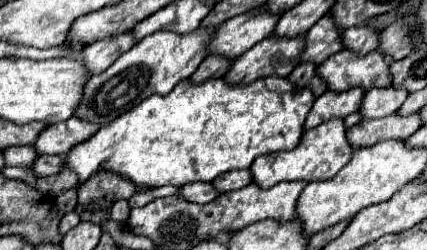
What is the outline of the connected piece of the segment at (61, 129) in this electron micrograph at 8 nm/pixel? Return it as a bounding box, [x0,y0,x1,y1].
[34,117,98,155]

